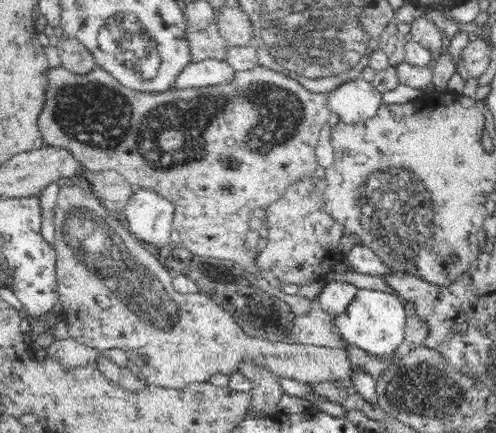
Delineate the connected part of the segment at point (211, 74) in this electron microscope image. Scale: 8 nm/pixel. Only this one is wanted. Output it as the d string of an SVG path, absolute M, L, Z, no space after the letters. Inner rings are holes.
M206 59L200 62L191 61L186 64L178 76L174 78L176 89L197 89L229 82L234 76L234 70L225 60Z

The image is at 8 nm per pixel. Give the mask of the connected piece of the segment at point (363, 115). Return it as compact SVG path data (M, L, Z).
M361 77L346 81L327 94L328 109L346 124L372 118L383 103L381 93Z

